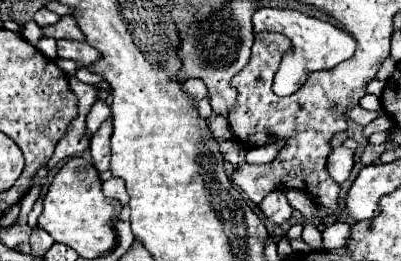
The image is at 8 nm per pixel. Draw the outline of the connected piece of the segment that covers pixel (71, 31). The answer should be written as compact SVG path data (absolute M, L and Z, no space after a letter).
M61 16L61 20L55 26L47 26L45 28L45 36L49 38L67 38L67 40L83 40L83 32L79 30L79 26L75 24L73 16Z

